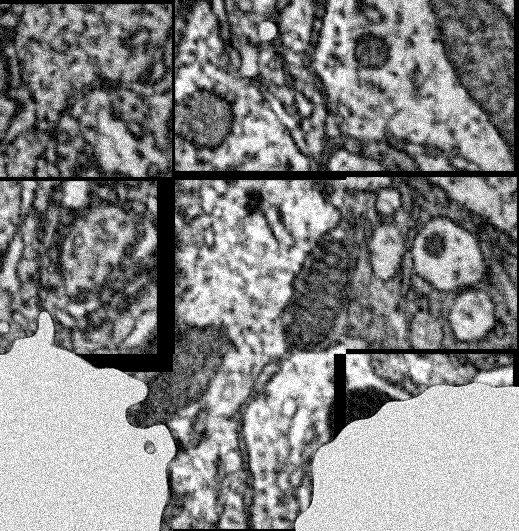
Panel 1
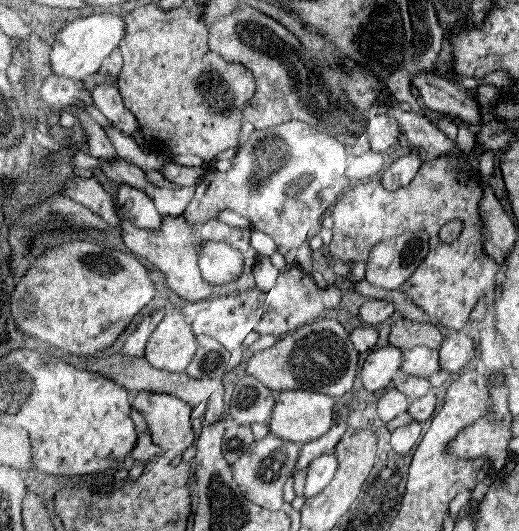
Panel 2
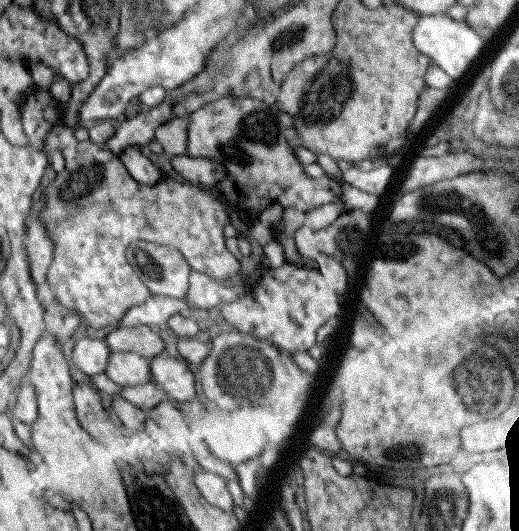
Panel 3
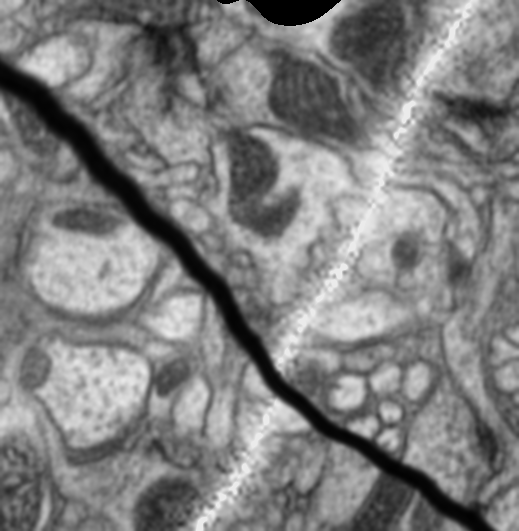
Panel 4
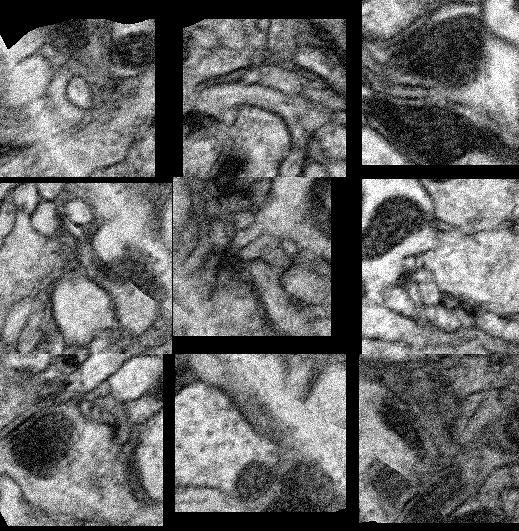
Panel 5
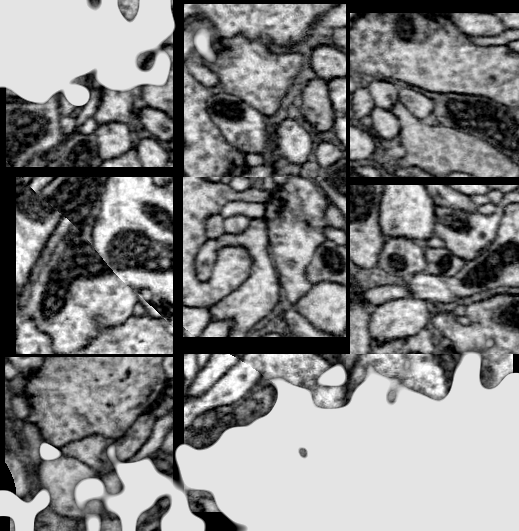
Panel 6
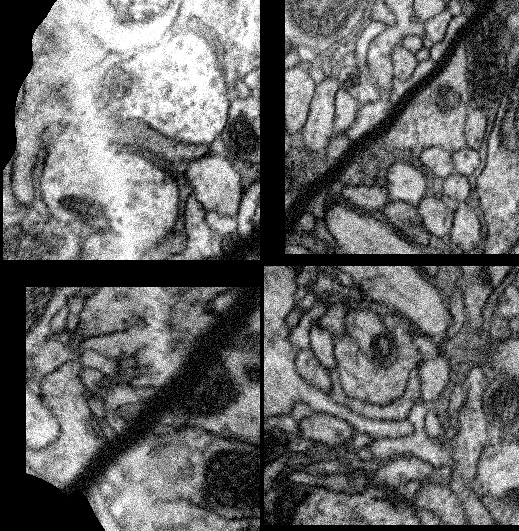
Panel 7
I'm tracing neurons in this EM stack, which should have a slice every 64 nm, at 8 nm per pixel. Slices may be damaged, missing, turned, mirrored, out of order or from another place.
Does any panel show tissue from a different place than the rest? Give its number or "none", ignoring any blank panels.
1

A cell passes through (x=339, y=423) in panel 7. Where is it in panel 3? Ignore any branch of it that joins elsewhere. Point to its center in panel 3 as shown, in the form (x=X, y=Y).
(x=171, y=135)

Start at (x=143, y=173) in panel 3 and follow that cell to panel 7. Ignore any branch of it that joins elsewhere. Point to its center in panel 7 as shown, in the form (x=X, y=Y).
(x=322, y=342)

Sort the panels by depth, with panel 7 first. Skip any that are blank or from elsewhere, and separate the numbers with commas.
7, 4, 5, 6, 2, 3

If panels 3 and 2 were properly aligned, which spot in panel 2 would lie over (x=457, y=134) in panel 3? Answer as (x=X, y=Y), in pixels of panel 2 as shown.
(x=45, y=152)

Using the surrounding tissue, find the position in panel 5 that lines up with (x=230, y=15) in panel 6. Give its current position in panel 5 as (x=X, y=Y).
(x=139, y=99)

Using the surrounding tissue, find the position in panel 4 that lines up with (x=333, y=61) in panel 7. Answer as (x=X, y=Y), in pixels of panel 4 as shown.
(x=213, y=463)

